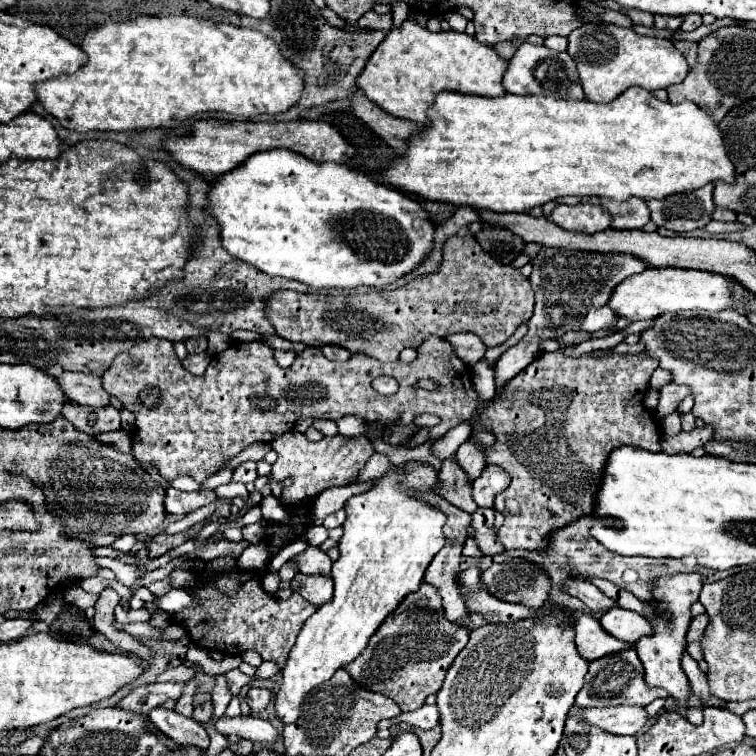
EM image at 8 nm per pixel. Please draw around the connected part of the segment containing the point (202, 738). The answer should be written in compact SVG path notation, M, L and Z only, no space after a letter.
M163 706L153 708L147 716L167 738L171 738L179 744L193 744L193 746L199 746L201 750L207 750L209 736L201 722L179 716L179 712L167 710Z

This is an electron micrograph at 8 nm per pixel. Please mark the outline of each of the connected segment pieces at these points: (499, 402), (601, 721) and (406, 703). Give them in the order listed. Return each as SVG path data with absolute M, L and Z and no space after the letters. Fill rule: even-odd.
M543 352L539 354L533 364L529 364L529 368L525 368L525 372L517 374L517 378L513 378L503 396L495 396L495 400L491 402L489 410L485 410L479 418L479 422L475 424L475 428L481 428L481 424L489 424L489 428L493 428L495 436L497 436L497 444L487 452L487 464L501 464L509 474L511 474L511 486L497 496L495 500L495 510L501 510L505 514L505 524L501 526L501 530L497 532L499 542L505 548L527 548L527 550L539 550L543 548L543 538L553 530L559 528L561 524L569 524L569 520L575 520L579 516L589 516L589 508L593 508L593 488L597 488L597 476L601 474L601 460L605 460L605 456L609 454L609 448L617 448L617 444L629 444L629 446L637 446L637 448L645 448L651 452L659 452L659 438L661 438L661 430L657 426L657 422L653 420L651 412L647 412L645 416L645 406L643 406L643 398L645 398L645 390L649 390L649 378L653 374L653 370L657 368L657 360L649 358L649 356L635 356L635 354L613 354L613 356L603 356L603 358L591 358L591 356L579 356L579 358L567 358L559 352ZM507 498L515 498L521 506L521 514L519 516L509 516L505 510L505 500Z
M609 706L585 708L583 718L611 734L637 734L649 720L643 706Z
M423 582L417 592L407 594L405 600L385 618L385 622L371 636L365 652L361 652L361 656L357 660L345 664L343 670L349 672L353 682L359 684L361 688L395 700L403 712L413 712L413 710L421 708L425 704L425 698L435 694L441 688L449 666L453 664L453 660L457 658L457 654L465 648L465 644L469 640L469 632L465 632L465 628L459 628L457 624L453 624L445 618L445 610L443 610L441 602L443 600L441 600L441 594L437 592L437 588Z

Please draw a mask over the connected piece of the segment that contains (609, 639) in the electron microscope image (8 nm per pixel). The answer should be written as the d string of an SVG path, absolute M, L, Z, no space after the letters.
M573 614L571 626L575 628L575 646L585 660L597 660L601 656L629 648L629 644L621 644L621 640L601 632L601 626L589 614Z

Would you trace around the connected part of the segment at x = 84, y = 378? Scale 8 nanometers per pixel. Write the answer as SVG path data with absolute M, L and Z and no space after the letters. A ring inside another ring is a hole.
M63 370L61 374L55 376L55 380L61 386L63 394L77 404L87 404L87 406L109 404L109 394L103 390L101 376Z

